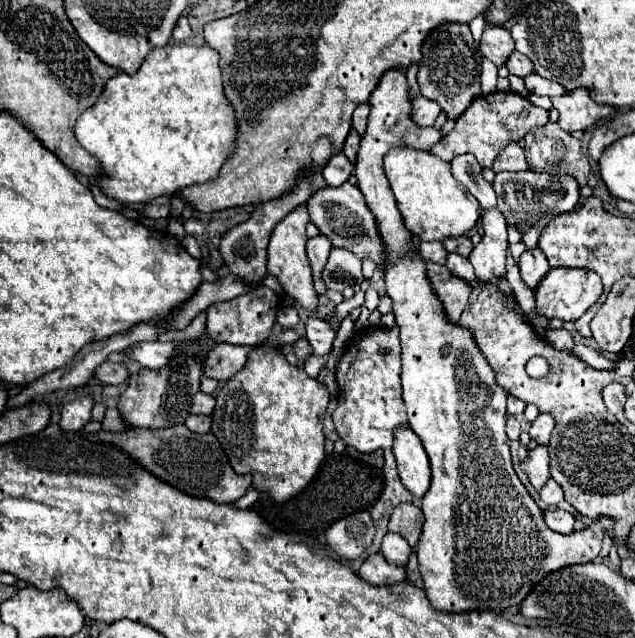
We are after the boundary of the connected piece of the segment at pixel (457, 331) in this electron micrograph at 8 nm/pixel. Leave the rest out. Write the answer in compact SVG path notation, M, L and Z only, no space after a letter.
M388 70L376 90L370 96L370 116L368 130L362 136L360 152L356 160L354 174L358 176L358 188L362 190L368 208L378 220L378 230L386 242L386 252L390 254L392 264L384 270L386 292L394 302L396 326L400 330L400 348L402 348L402 398L406 404L406 414L412 430L420 436L426 454L430 458L432 484L422 498L424 528L420 542L416 546L418 568L422 572L424 590L434 608L444 612L466 612L466 610L492 610L502 612L508 606L518 606L550 572L566 568L570 564L592 562L602 544L602 536L612 524L612 520L596 520L590 528L572 534L558 534L546 528L538 504L528 494L526 486L516 476L510 462L510 444L504 432L506 428L506 396L496 380L490 364L478 350L472 334L458 324L450 324L442 312L442 304L434 296L428 278L424 260L416 258L416 248L412 244L412 234L406 230L402 216L396 208L396 200L386 182L382 160L386 152L394 146L410 146L416 150L432 148L442 136L434 128L418 128L410 120L410 98L406 74L400 70Z

